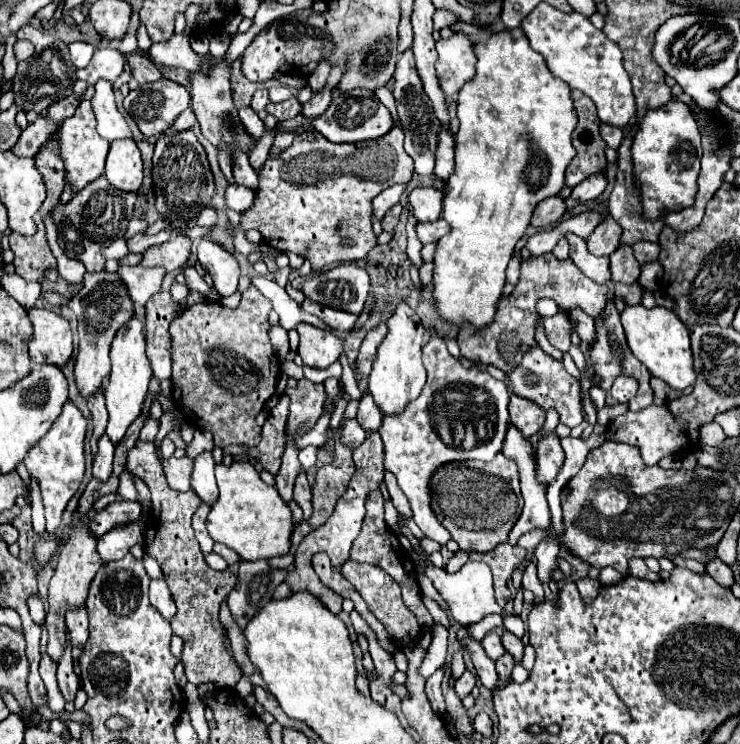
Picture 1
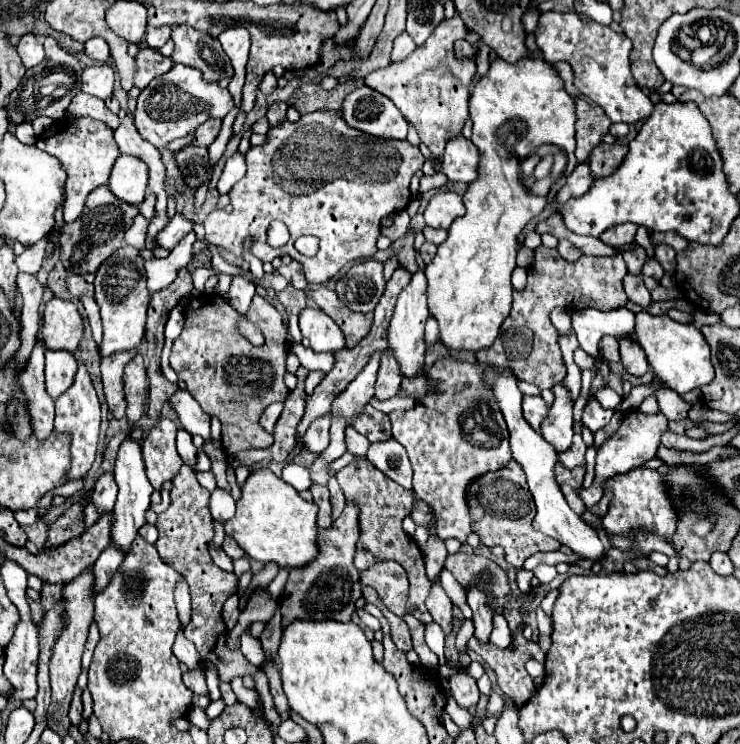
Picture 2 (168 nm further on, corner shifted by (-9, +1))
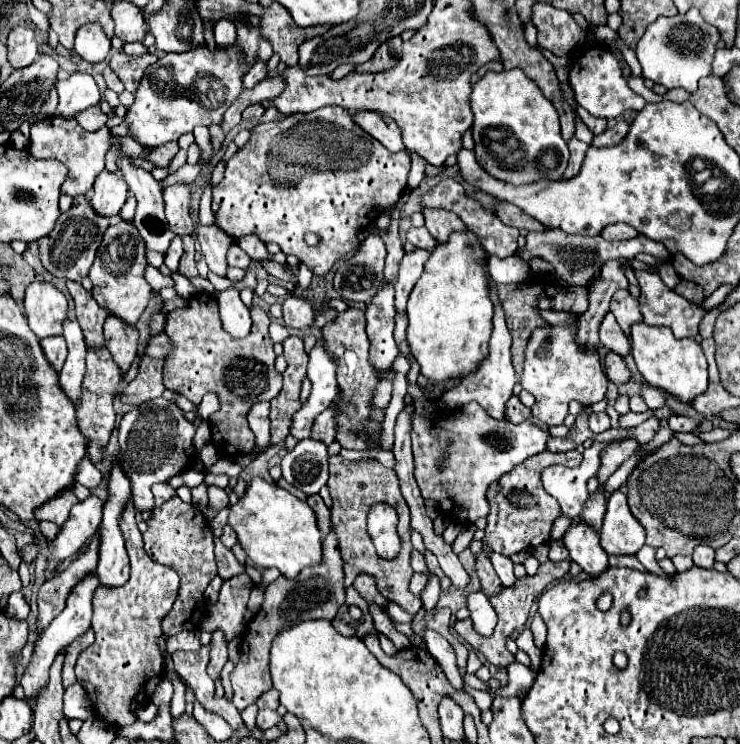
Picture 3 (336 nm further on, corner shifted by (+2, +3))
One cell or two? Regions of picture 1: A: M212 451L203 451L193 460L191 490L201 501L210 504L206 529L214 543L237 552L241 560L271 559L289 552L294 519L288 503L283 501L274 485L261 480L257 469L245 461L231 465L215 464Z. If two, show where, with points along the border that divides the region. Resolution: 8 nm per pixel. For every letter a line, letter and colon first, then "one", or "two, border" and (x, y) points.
A: two, border (216, 465), (213, 470), (218, 495), (210, 504)

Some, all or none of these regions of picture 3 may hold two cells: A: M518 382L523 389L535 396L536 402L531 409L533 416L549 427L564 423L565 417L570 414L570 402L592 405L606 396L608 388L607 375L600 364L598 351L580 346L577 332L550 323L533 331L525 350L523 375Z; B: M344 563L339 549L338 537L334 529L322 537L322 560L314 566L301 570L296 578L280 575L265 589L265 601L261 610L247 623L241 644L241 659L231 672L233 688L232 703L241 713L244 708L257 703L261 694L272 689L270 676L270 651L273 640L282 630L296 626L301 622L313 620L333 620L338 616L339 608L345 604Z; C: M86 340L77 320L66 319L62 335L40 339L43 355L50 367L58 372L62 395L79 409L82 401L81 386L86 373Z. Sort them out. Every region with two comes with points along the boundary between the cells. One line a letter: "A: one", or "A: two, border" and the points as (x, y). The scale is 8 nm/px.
A: one
B: one
C: two, border (62, 335), (66, 343), (67, 352), (60, 372)

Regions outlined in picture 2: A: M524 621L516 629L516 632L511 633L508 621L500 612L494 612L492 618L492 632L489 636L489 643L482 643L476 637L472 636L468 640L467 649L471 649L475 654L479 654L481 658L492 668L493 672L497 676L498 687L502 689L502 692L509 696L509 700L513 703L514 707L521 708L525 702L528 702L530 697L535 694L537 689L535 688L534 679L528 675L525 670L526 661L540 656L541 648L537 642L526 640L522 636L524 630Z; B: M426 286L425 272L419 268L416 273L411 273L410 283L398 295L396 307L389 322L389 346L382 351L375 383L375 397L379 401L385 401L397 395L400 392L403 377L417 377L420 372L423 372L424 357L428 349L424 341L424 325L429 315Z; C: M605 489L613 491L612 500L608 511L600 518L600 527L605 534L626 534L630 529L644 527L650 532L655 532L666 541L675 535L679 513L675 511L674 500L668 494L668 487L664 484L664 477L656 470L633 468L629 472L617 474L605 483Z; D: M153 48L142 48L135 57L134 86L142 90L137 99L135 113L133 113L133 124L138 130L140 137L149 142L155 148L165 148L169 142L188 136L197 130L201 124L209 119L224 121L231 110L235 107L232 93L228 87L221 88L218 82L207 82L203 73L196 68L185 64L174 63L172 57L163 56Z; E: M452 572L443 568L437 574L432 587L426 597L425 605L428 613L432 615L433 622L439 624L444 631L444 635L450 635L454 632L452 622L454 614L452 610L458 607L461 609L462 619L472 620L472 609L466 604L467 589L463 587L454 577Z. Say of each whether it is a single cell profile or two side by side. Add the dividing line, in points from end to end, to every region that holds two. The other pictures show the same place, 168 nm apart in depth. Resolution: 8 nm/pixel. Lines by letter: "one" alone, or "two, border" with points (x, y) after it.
A: two, border (511, 633), (512, 638), (507, 647), (501, 648), (491, 642), (489, 643)
B: two, border (388, 349), (396, 358), (396, 363), (399, 366), (402, 377)
C: one
D: two, border (174, 63), (165, 73), (154, 77), (142, 90)
E: two, border (439, 572), (441, 587), (455, 607)

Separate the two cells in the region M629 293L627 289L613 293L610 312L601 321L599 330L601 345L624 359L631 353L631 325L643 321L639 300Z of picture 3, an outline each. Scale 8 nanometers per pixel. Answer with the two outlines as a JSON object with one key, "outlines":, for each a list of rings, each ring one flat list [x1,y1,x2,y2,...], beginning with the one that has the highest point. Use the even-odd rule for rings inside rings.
{"outlines":[[[620,289,613,293,610,302,610,312,625,331,625,335,630,335,630,328,634,322,643,321,639,300,629,294,627,289]],[[607,312,601,321,599,334,601,345,608,348,609,351,615,352,624,359,631,353,630,337,625,335,625,331,621,329,612,312]]]}

